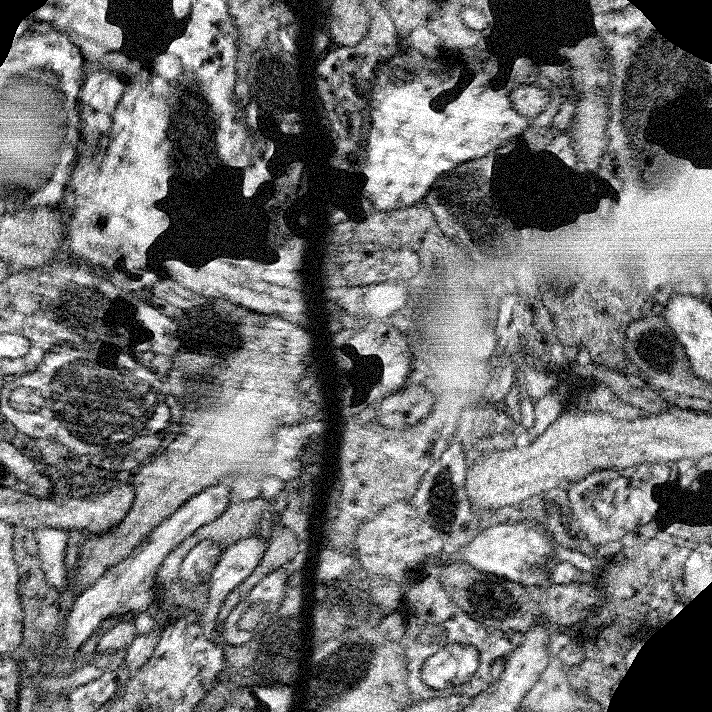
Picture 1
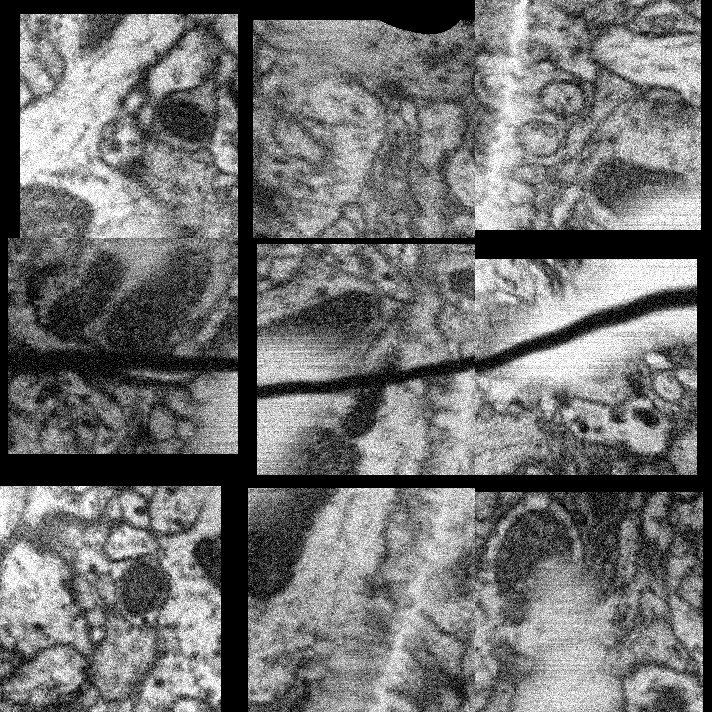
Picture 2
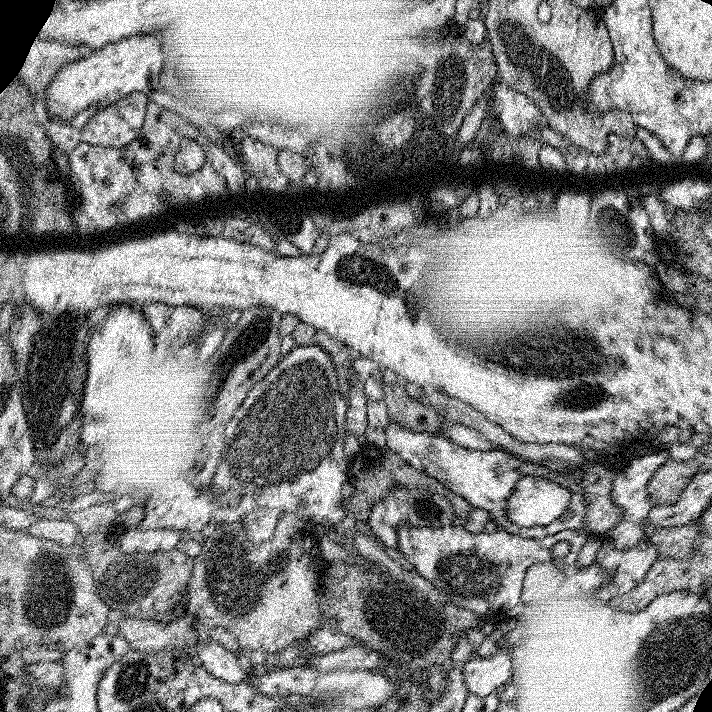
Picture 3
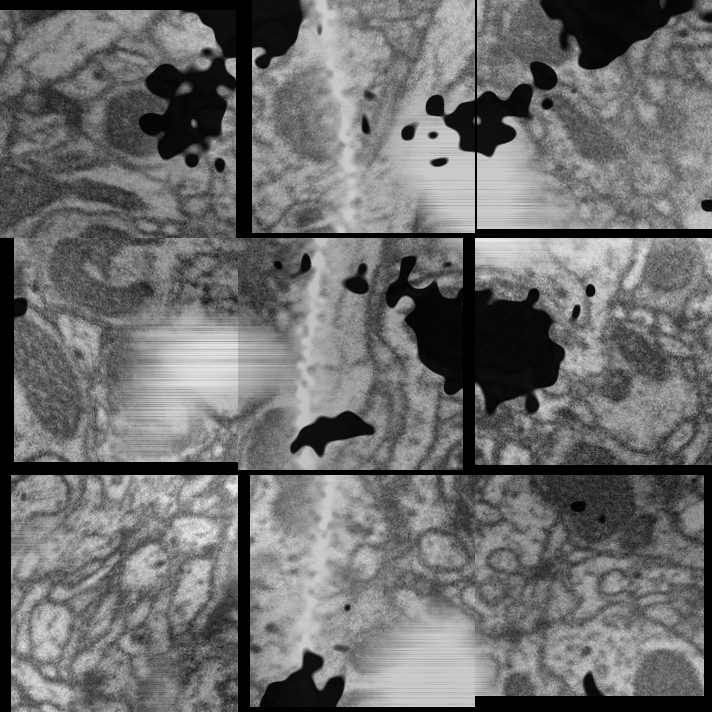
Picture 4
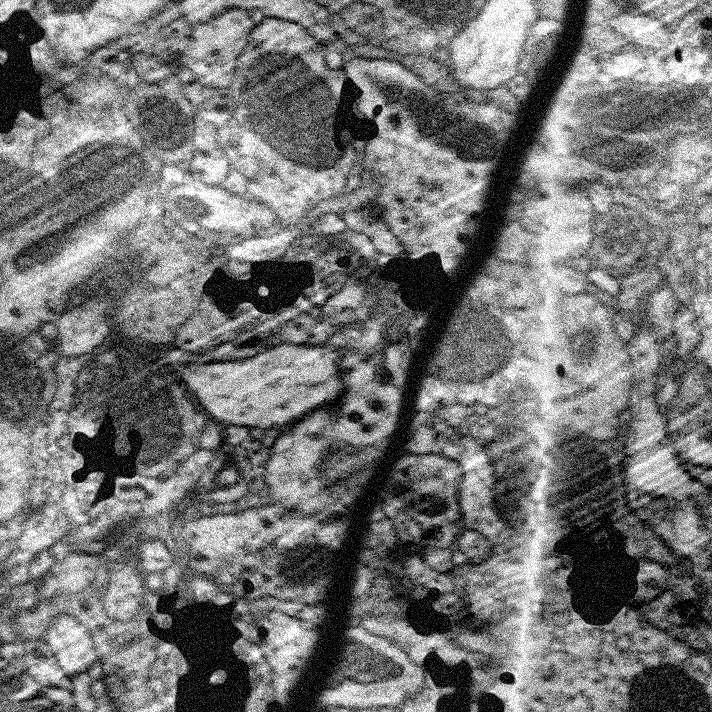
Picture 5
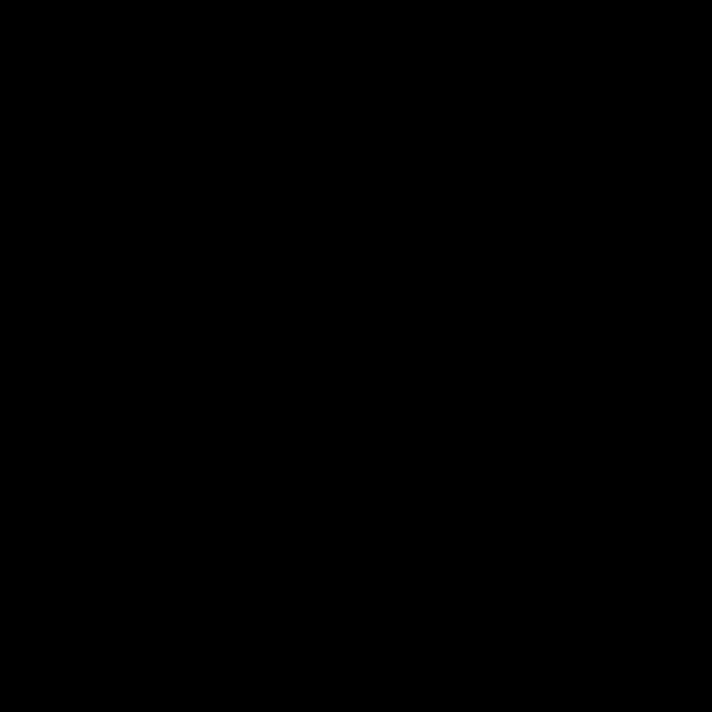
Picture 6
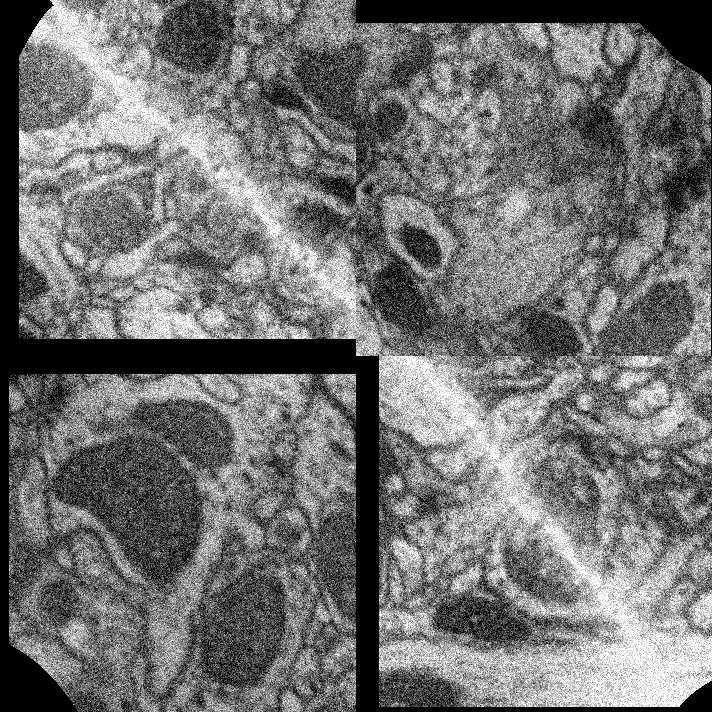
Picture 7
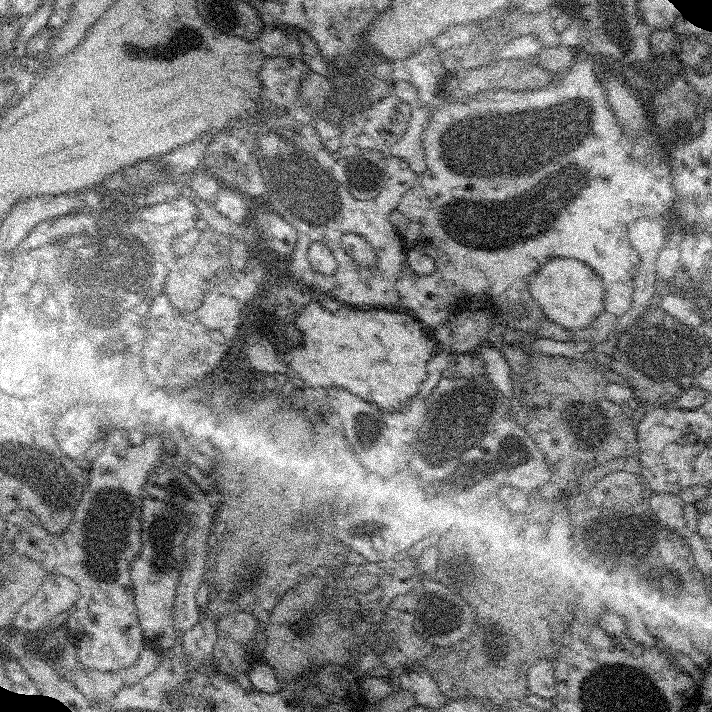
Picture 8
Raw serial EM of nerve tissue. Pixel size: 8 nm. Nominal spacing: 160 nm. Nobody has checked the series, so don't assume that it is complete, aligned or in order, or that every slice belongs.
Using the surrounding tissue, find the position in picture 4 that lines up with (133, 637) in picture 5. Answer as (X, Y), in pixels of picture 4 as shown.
(112, 636)

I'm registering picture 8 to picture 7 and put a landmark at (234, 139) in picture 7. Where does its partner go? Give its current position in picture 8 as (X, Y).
(548, 478)

